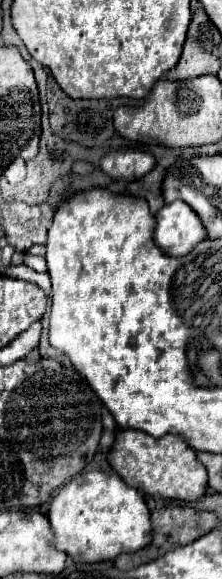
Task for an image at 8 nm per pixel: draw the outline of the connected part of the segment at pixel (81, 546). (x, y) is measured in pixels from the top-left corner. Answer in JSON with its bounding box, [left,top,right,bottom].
[48,471,152,563]

